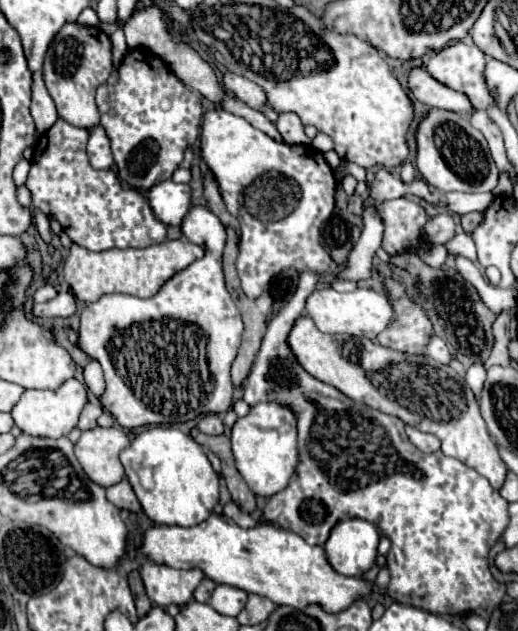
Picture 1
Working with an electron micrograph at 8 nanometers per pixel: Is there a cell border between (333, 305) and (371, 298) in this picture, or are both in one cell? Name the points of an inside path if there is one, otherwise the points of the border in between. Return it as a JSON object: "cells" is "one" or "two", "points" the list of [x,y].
{"cells":"one","points":[[352,309]]}

